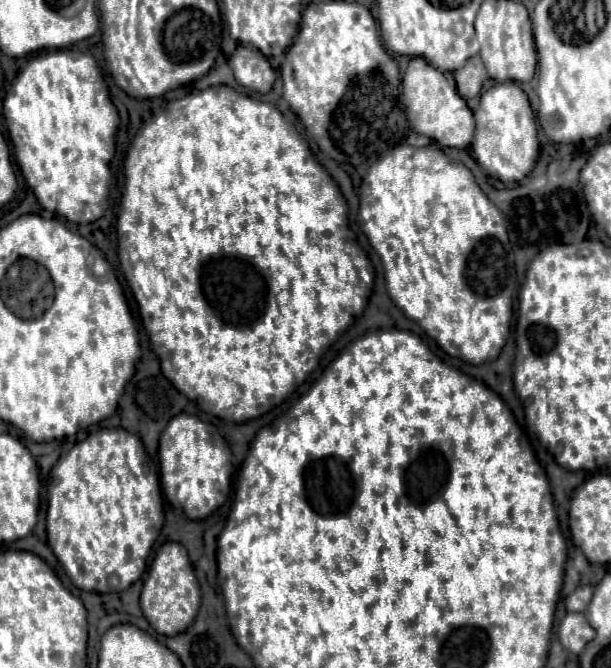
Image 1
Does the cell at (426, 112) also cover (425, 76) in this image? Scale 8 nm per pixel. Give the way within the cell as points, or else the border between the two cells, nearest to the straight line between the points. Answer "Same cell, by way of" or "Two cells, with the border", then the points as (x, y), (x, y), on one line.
Same cell, by way of (433, 93)

